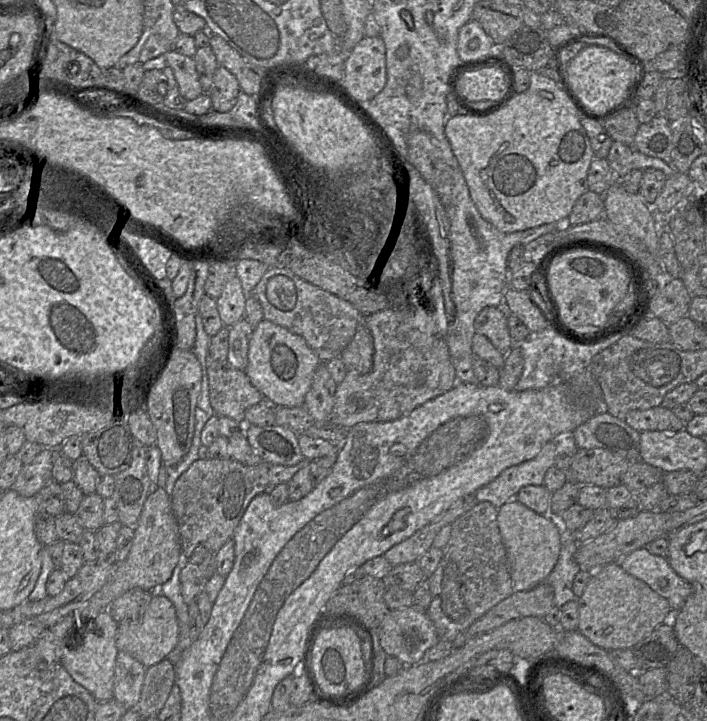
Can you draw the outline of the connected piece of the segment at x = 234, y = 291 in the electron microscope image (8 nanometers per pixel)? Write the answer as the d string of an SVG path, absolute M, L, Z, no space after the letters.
M232 277L216 299L218 313L225 327L231 327L244 317L246 298L239 278Z

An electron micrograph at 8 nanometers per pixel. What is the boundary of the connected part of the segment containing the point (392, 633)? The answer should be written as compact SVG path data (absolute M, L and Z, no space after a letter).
M412 605L407 608L390 610L378 628L381 646L388 656L398 658L404 665L420 663L424 654L433 647L439 637L425 609Z

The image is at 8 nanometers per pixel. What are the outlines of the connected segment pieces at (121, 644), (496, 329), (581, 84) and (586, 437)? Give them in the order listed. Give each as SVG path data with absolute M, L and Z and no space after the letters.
M153 593L151 601L143 615L137 621L124 620L118 624L116 646L146 668L168 658L179 641L179 623L173 603L160 593Z
M485 307L476 317L476 333L486 336L503 355L514 346L508 330L508 313L503 307Z
M591 46L577 51L566 65L565 74L569 86L584 107L595 113L603 113L623 100L635 77L635 68L616 53Z
M599 411L579 425L573 436L579 449L602 448L629 461L641 461L640 432L607 411Z

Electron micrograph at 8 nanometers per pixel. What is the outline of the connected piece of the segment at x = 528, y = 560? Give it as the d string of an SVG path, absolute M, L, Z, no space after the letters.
M512 499L498 508L497 522L507 551L513 591L530 590L545 582L561 550L559 517L552 517L549 513L538 514L517 499Z

